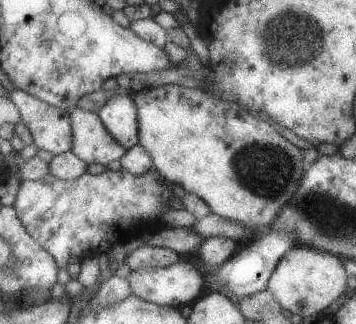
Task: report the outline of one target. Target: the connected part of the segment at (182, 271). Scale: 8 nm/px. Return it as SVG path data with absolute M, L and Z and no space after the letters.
M178 261L174 265L165 268L138 269L138 271L132 271L126 278L130 283L130 287L132 287L133 294L140 299L160 306L182 308L193 304L207 293L206 281L204 281L206 278L200 274L202 273L192 263Z

